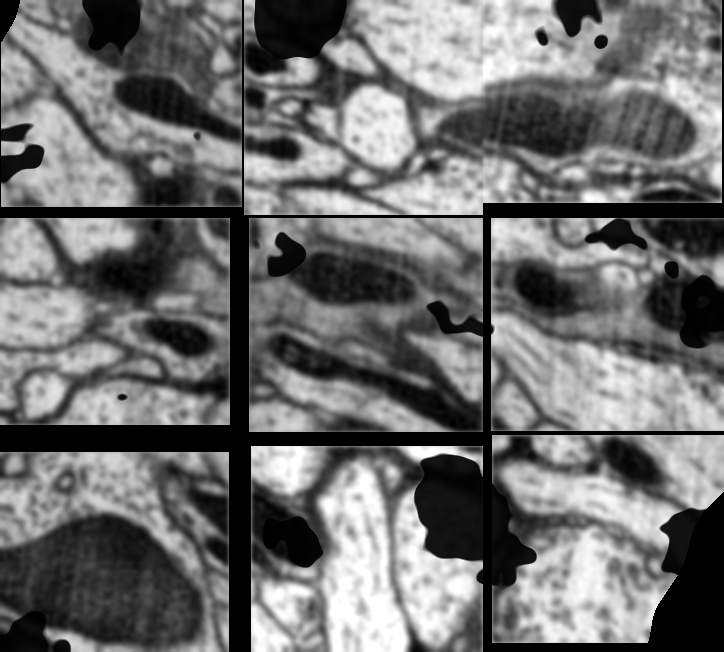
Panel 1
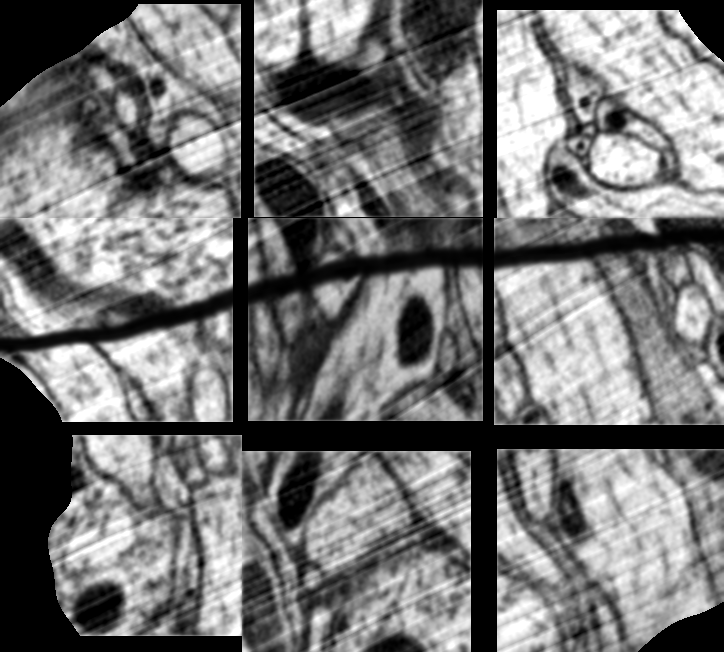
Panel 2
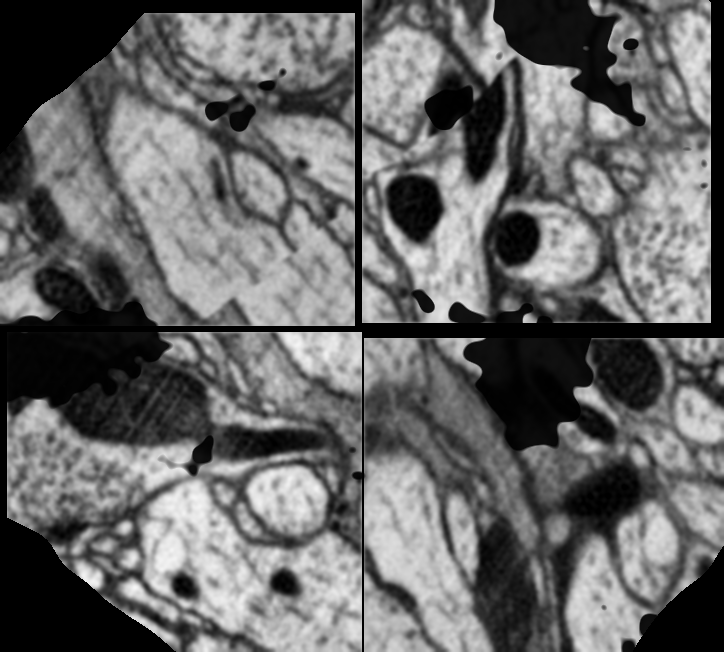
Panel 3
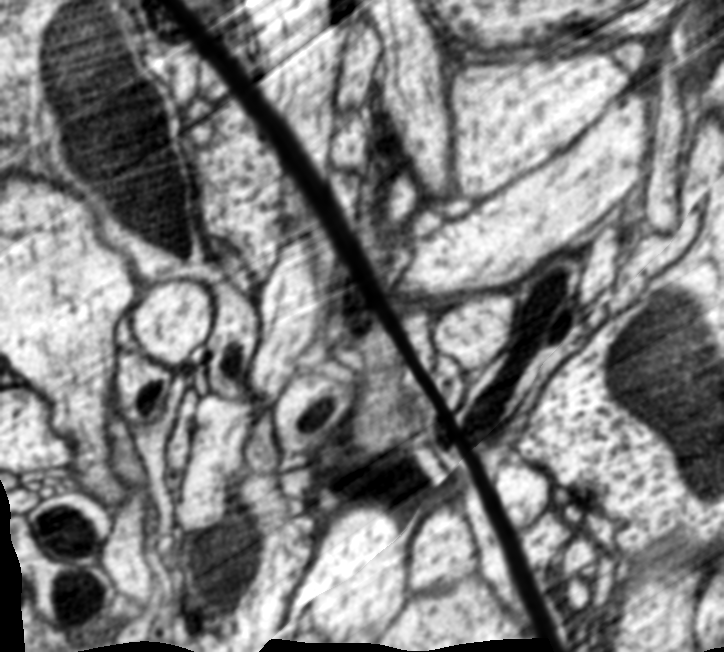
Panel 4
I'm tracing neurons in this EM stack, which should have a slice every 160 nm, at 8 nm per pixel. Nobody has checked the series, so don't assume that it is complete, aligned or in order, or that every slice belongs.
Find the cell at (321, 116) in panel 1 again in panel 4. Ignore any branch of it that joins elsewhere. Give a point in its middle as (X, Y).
(151, 439)

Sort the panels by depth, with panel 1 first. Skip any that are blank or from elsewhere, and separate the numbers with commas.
1, 4, 2, 3

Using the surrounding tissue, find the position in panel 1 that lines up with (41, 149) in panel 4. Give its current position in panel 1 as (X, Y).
(568, 48)

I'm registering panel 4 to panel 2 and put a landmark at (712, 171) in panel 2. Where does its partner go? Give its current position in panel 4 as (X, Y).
(94, 282)

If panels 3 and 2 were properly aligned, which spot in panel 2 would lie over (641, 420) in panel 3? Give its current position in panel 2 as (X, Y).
(260, 132)

